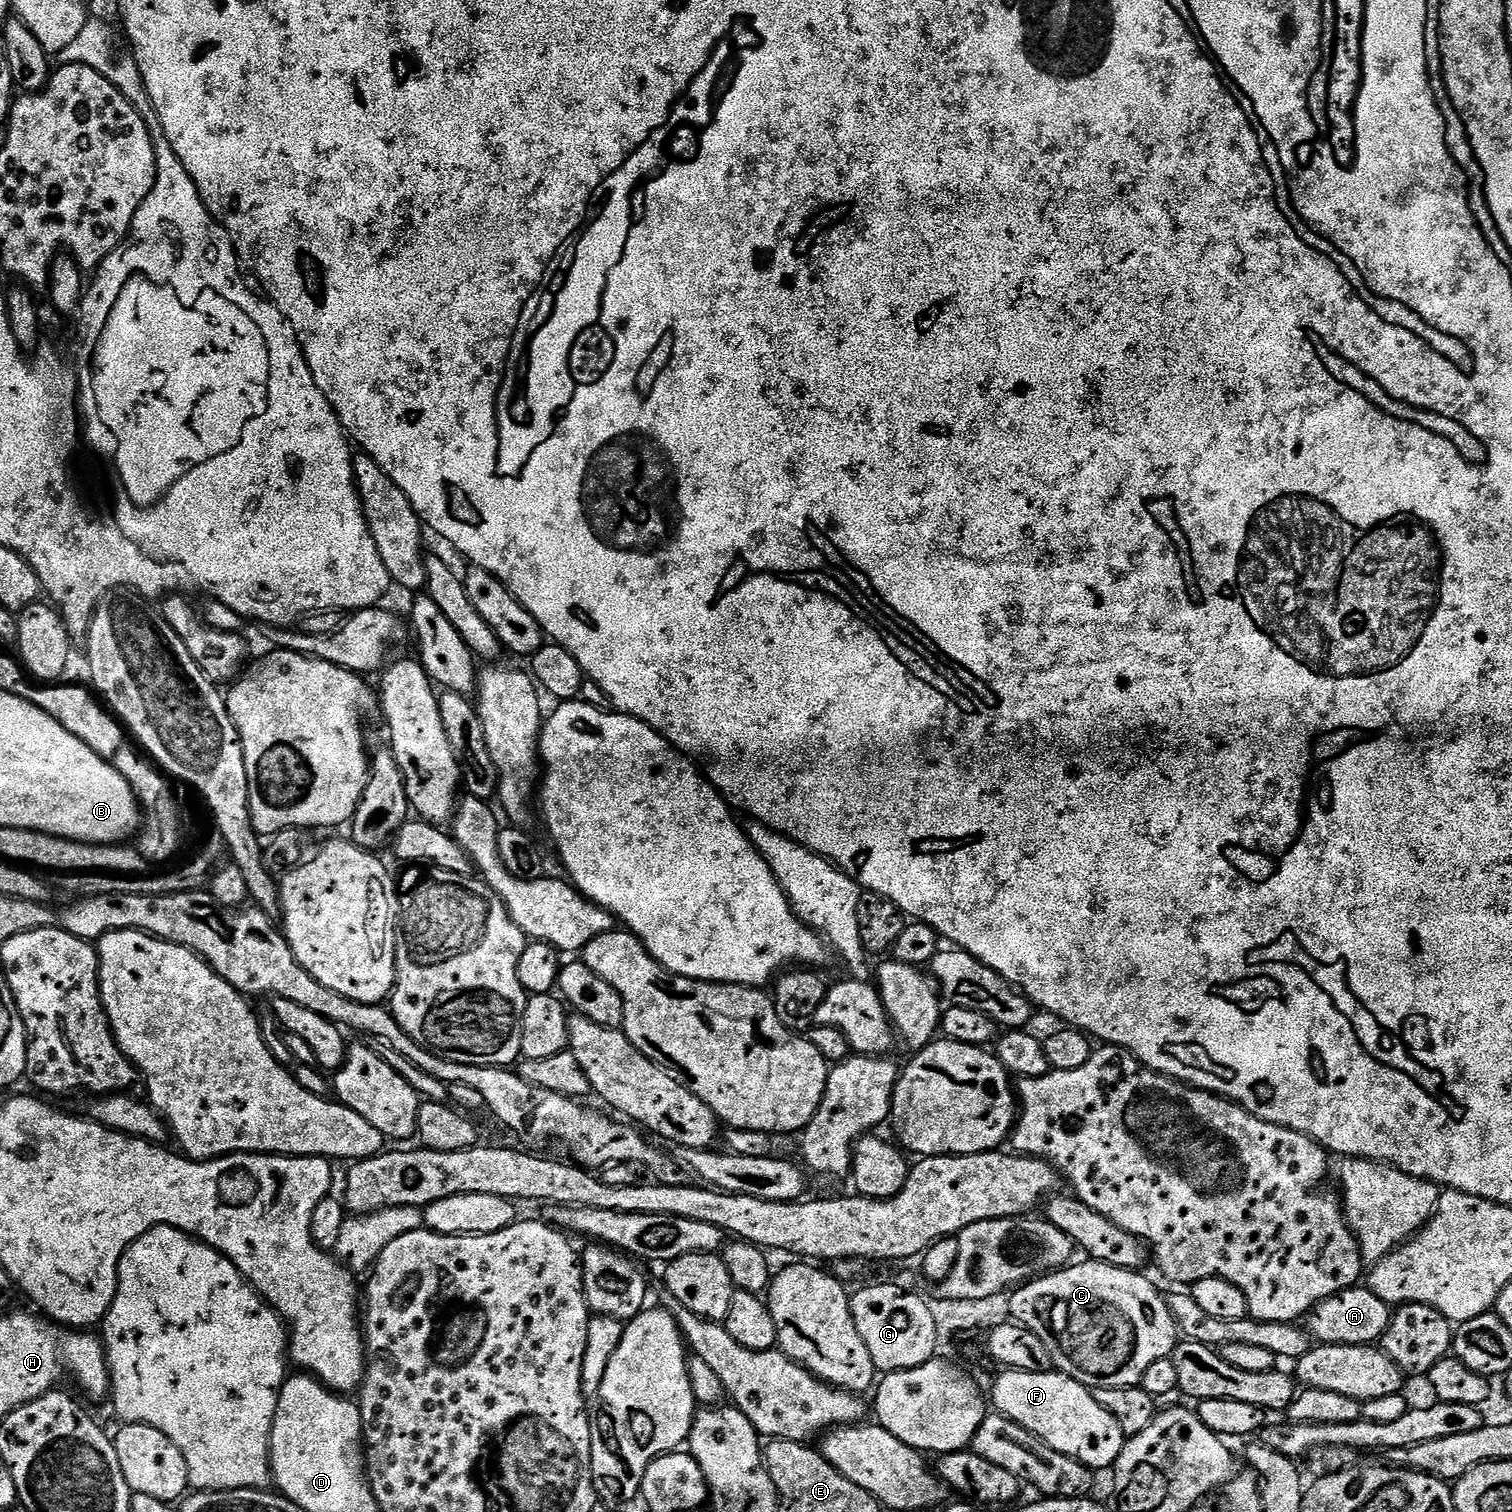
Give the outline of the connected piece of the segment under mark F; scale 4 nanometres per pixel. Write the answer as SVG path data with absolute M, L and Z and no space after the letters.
M1004 1370L999 1374L1001 1376L992 1388L992 1396L990 1392L991 1407L993 1404L999 1415L1018 1422L1018 1426L1030 1430L1030 1434L1046 1442L1046 1446L1058 1450L1058 1454L1066 1454L1087 1468L1108 1470L1116 1463L1126 1437L1118 1422L1114 1422L1114 1417L1098 1406L1093 1389L1055 1370Z

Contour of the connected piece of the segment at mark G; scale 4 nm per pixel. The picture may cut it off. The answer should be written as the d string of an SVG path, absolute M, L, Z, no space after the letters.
M872 1284L869 1288L860 1288L850 1296L852 1302L852 1317L854 1326L858 1326L858 1334L862 1334L862 1342L866 1342L866 1350L870 1350L870 1358L874 1366L884 1374L901 1372L922 1366L937 1355L936 1340L938 1333L935 1328L933 1315L925 1297L915 1296L896 1284Z

